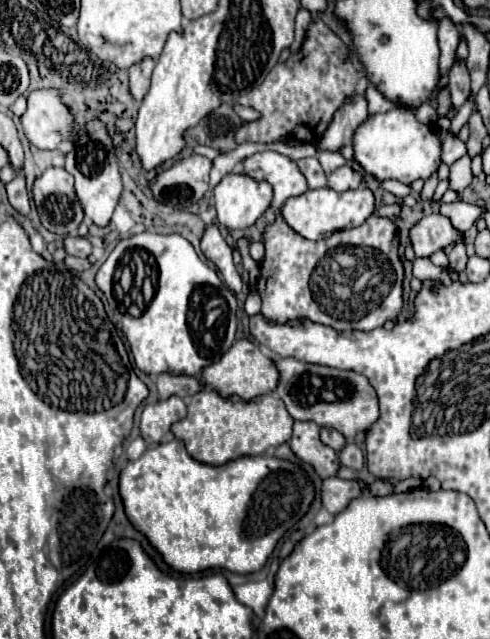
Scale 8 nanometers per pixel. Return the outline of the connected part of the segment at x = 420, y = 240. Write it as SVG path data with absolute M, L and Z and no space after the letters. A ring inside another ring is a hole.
M427 214L409 230L409 240L417 258L429 258L433 252L443 250L459 238L461 232L457 232L449 218L441 214Z

